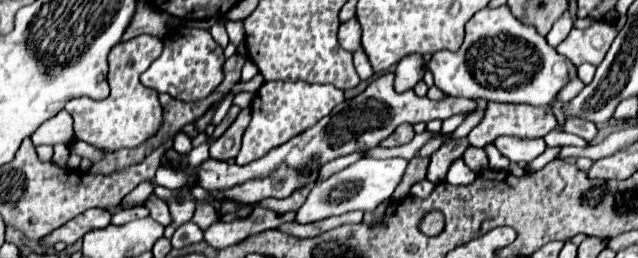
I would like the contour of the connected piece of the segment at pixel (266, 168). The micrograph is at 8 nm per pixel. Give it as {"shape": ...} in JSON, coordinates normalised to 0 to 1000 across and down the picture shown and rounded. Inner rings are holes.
{"shape":[[[599,283],[596,298],[583,306],[577,337],[558,368],[555,384],[542,384],[539,399],[527,407],[517,446],[511,446],[505,469],[498,469],[492,492],[480,500],[476,516],[464,523],[451,554],[423,578],[414,609],[389,632],[389,640],[370,640],[354,632],[342,616],[326,616],[313,647],[313,717],[326,740],[351,740],[367,717],[376,717],[389,694],[408,694],[420,686],[426,663],[439,647],[439,632],[461,647],[467,663],[483,663],[492,632],[508,640],[527,609],[555,593],[555,585],[574,585],[580,570],[596,562],[599,539],[618,516],[618,500],[630,477],[652,484],[655,469],[677,469],[677,461],[702,461],[712,438],[730,438],[743,430],[746,399],[740,384],[699,384],[699,391],[674,391],[671,376],[655,376],[649,345],[639,345],[633,360],[621,360],[618,345],[618,283]]]}

